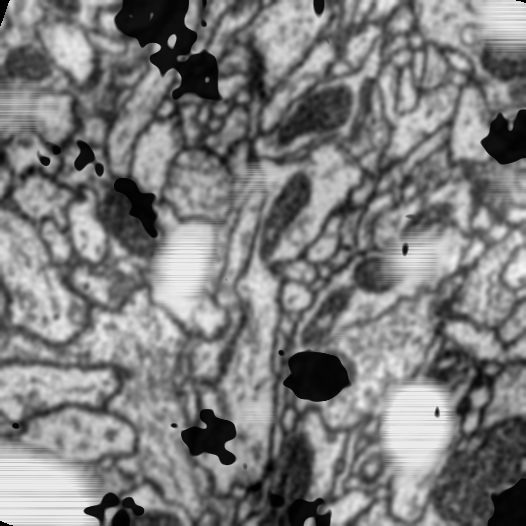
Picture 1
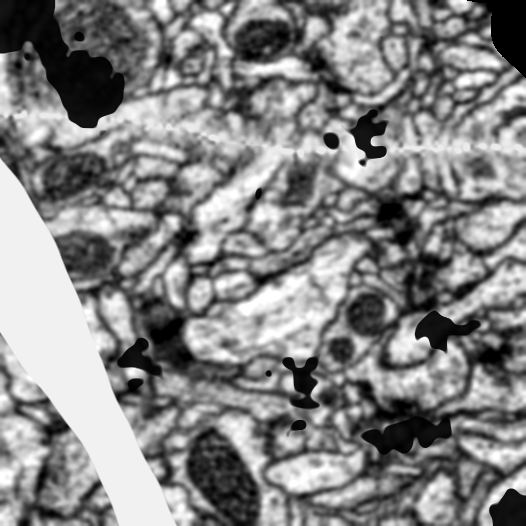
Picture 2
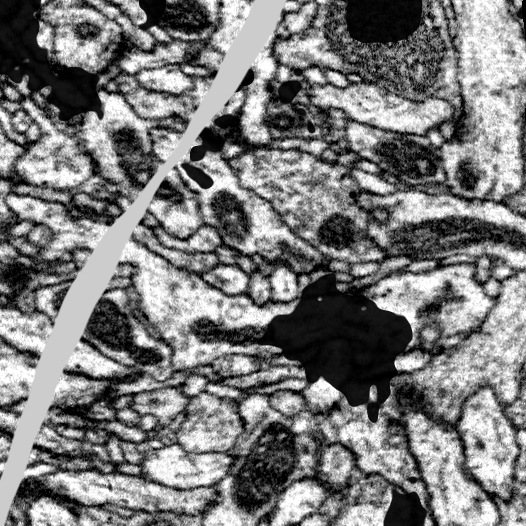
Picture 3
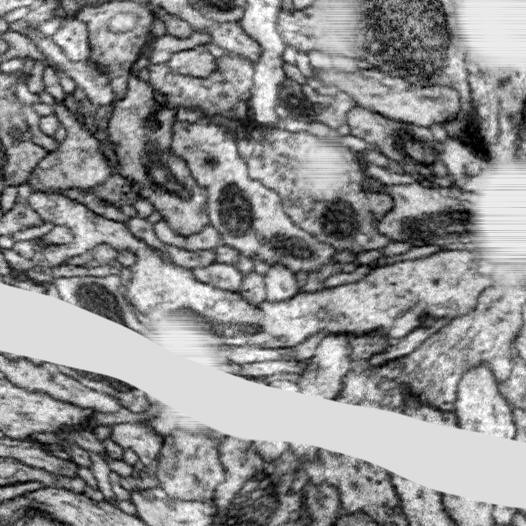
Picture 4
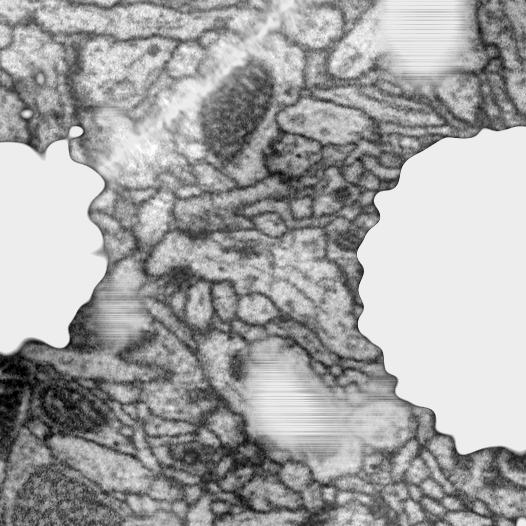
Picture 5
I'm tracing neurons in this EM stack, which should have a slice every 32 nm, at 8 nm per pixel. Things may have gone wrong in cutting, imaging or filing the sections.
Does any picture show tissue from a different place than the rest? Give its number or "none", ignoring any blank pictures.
none

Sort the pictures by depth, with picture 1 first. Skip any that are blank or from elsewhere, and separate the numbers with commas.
1, 4, 3, 5, 2

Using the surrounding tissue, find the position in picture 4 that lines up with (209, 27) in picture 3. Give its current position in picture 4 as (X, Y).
(240, 11)

